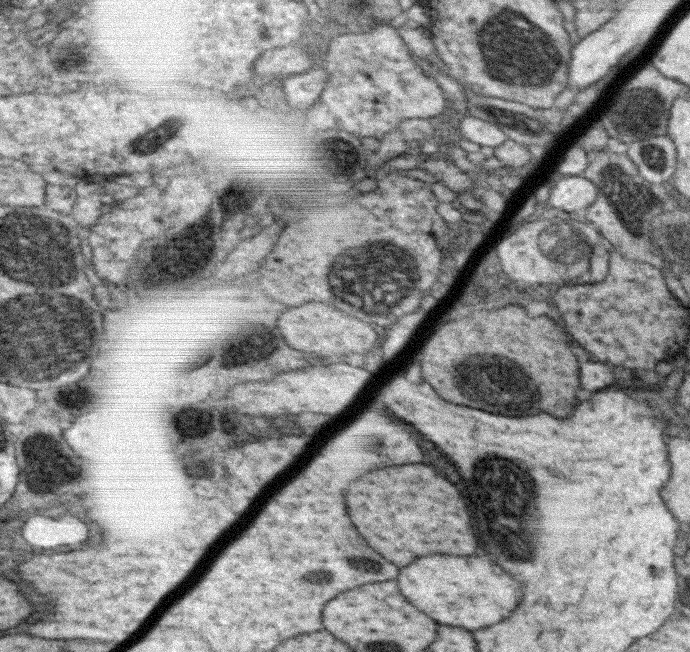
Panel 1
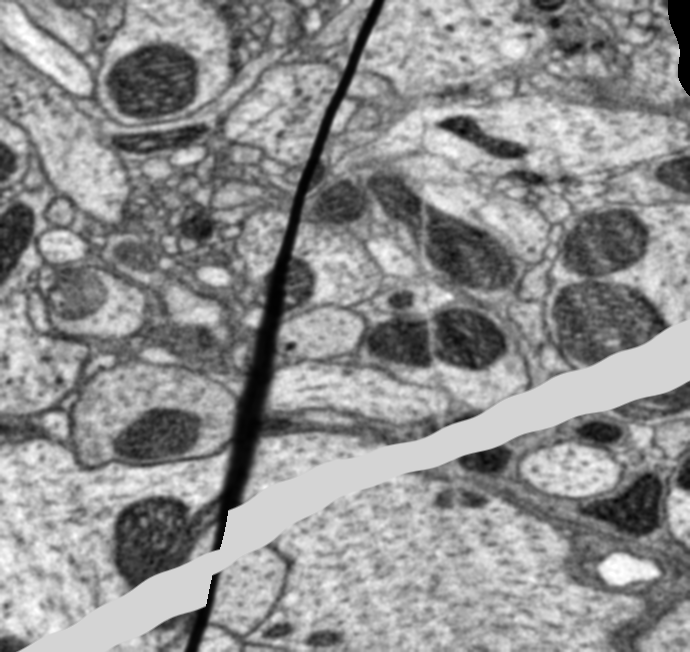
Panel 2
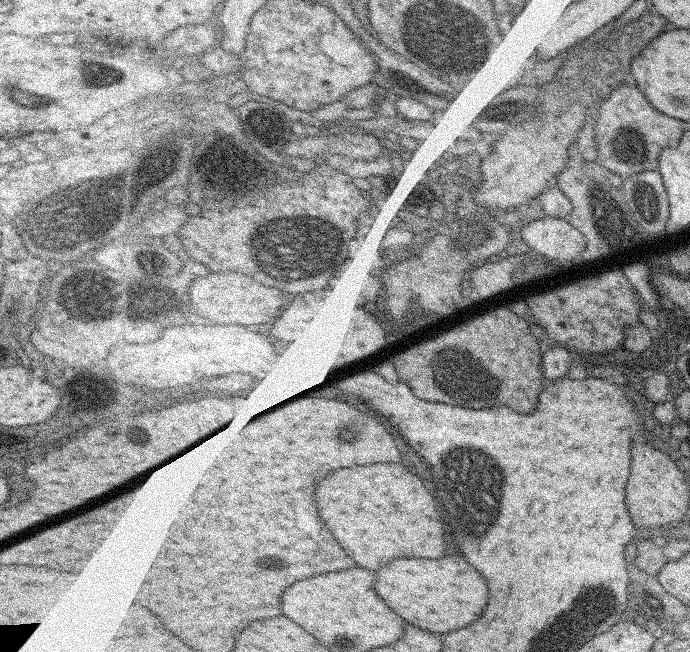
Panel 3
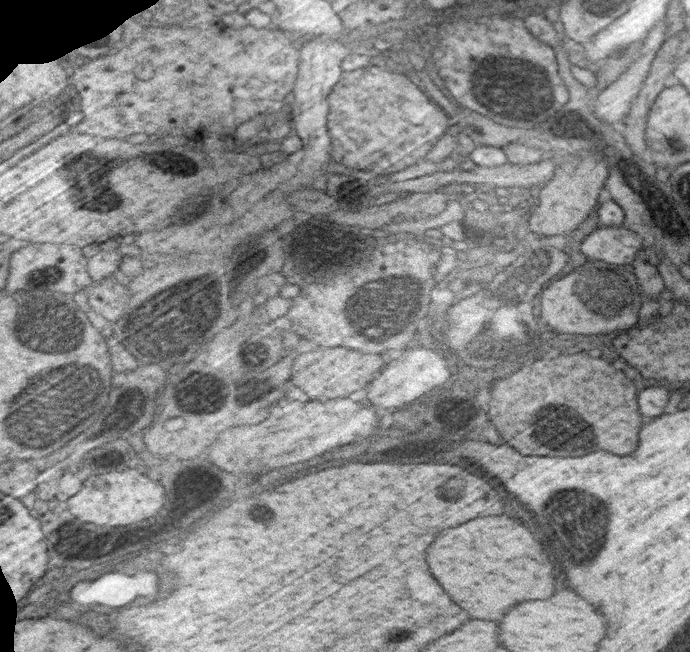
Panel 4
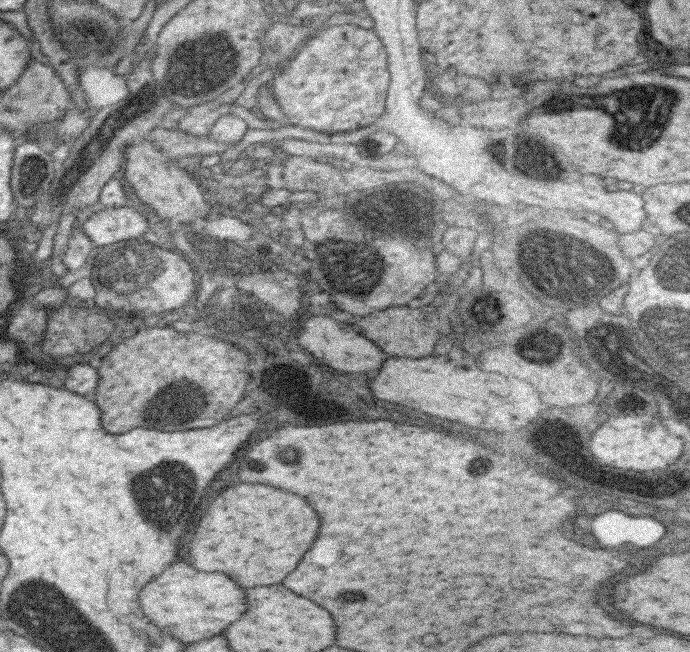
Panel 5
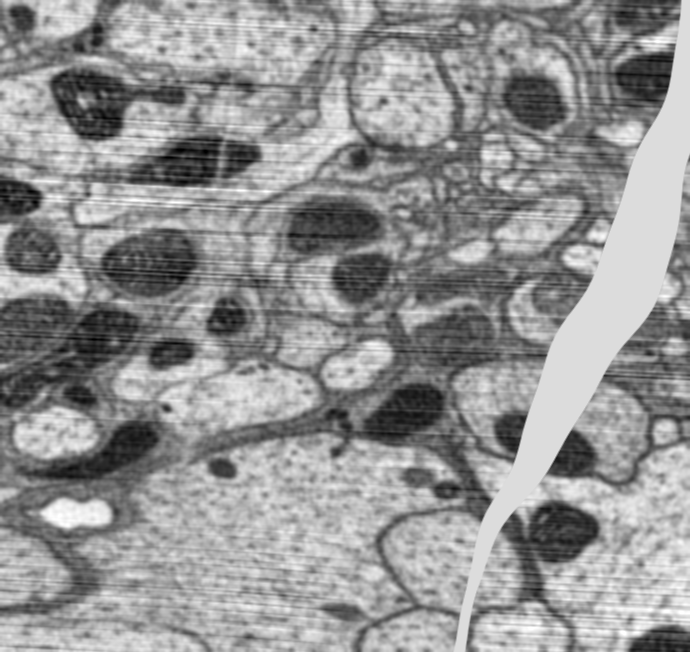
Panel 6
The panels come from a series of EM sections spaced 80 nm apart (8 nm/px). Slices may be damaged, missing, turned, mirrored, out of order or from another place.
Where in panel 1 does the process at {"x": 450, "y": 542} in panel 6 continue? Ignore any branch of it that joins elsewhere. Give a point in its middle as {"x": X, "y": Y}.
{"x": 401, "y": 514}

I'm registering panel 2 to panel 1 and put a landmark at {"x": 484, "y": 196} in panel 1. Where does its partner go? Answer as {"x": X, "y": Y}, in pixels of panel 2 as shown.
{"x": 191, "y": 214}

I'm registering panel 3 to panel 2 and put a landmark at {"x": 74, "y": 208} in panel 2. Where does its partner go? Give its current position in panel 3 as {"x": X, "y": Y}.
{"x": 539, "y": 190}

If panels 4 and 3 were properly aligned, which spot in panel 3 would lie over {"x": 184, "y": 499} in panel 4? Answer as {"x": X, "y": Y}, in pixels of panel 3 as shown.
{"x": 70, "y": 411}

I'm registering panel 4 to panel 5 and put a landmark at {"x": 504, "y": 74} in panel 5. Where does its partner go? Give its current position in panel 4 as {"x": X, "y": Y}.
{"x": 217, "y": 125}

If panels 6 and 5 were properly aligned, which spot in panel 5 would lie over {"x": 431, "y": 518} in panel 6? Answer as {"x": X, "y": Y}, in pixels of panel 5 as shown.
{"x": 266, "y": 495}

